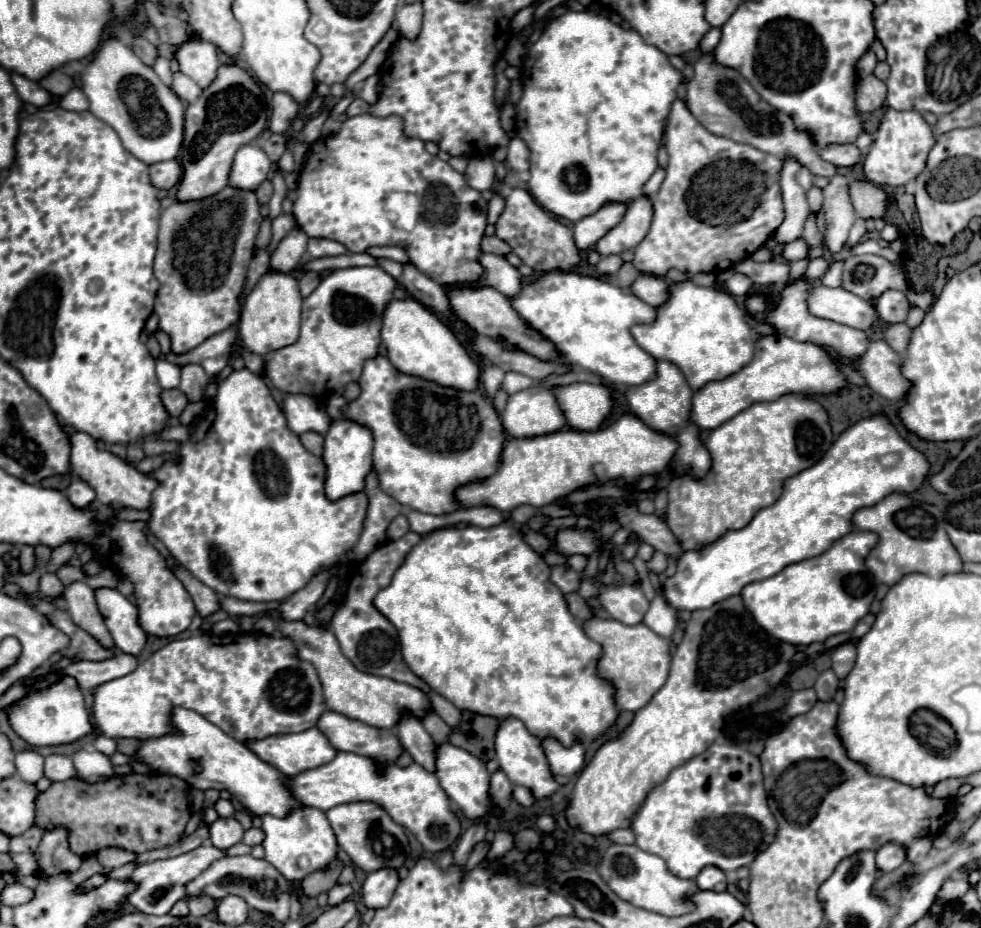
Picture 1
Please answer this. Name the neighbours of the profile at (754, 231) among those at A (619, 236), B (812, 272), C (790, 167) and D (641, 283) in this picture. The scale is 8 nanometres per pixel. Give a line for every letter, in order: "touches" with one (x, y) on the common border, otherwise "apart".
A: touches (649, 225)
B: apart
C: touches (782, 198)
D: touches (652, 274)

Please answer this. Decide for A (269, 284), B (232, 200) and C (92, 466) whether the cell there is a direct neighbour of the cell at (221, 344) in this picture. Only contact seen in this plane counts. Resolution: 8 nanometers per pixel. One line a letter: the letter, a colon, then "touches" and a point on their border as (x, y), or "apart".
A: touches (237, 336)
B: touches (201, 343)
C: apart

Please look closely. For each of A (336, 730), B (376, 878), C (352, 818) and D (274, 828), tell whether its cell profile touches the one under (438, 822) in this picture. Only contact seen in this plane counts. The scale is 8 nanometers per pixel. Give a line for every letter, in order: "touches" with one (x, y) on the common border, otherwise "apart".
A: touches (355, 753)
B: apart
C: touches (379, 806)
D: touches (313, 806)

